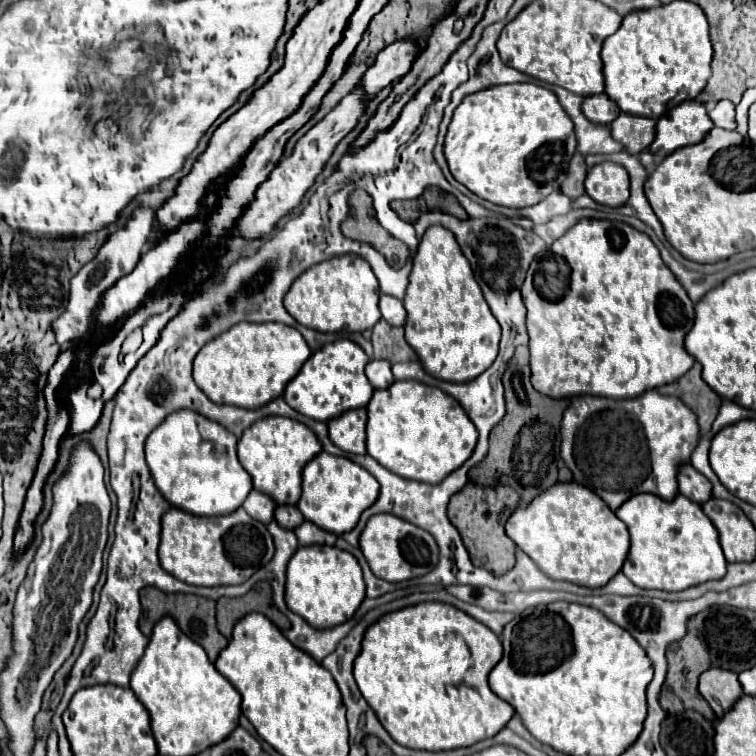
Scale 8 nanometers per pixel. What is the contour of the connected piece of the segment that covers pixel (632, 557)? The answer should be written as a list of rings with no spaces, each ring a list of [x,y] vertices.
[[[639,493],[627,499],[615,515],[627,525],[631,535],[631,549],[621,571],[637,587],[681,591],[709,579],[721,579],[727,573],[727,561],[715,525],[703,517],[701,505],[695,505],[695,501],[681,493],[673,501],[661,501],[661,497],[651,493]]]

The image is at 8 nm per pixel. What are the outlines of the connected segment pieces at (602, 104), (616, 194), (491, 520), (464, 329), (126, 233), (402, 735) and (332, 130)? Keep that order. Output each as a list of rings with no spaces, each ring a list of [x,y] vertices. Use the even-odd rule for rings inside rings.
[[[601,93],[601,95],[585,97],[585,101],[583,101],[583,113],[593,123],[609,125],[611,121],[615,121],[615,117],[619,117],[621,111],[615,105],[615,101],[611,101],[605,93]]]
[[[599,163],[589,169],[585,189],[591,199],[607,207],[621,207],[629,197],[629,177],[623,165]]]
[[[469,481],[457,495],[451,497],[447,507],[447,517],[461,533],[461,539],[469,551],[471,561],[477,567],[485,567],[495,575],[503,575],[515,565],[515,543],[507,537],[503,525],[509,513],[517,507],[517,501],[519,501],[519,493],[509,485],[483,487],[479,483]],[[505,507],[507,507],[507,515],[503,515]]]
[[[431,227],[423,235],[413,257],[403,303],[407,309],[405,339],[419,355],[427,373],[443,381],[467,383],[491,367],[499,351],[501,327],[449,229]]]
[[[137,209],[133,213],[133,219],[127,223],[125,229],[113,233],[107,243],[99,249],[97,257],[93,261],[89,261],[73,279],[71,279],[71,291],[69,291],[69,305],[67,311],[55,319],[53,329],[57,335],[57,343],[61,345],[61,349],[67,349],[67,345],[71,345],[71,341],[77,341],[79,337],[87,335],[87,329],[91,325],[91,315],[93,309],[99,305],[99,297],[105,289],[109,289],[115,281],[119,281],[121,277],[129,275],[133,271],[133,267],[137,265],[143,245],[147,241],[147,235],[151,233],[151,223],[153,223],[153,211],[151,209]]]
[[[425,601],[385,613],[367,629],[353,663],[353,677],[381,725],[399,745],[425,751],[457,749],[493,737],[515,713],[487,685],[487,675],[501,659],[501,653],[501,641],[487,625],[449,603]]]
[[[355,87],[349,95],[345,95],[337,103],[337,107],[331,113],[327,113],[315,127],[311,127],[309,133],[297,141],[295,151],[289,157],[283,157],[279,165],[271,171],[271,177],[267,177],[267,181],[259,185],[255,193],[255,201],[239,217],[239,225],[237,225],[239,235],[243,235],[245,239],[261,237],[263,233],[269,233],[285,213],[297,207],[305,191],[313,185],[315,177],[323,171],[323,165],[329,161],[337,143],[357,127],[359,119],[365,115],[365,109],[367,109],[367,95],[363,93],[363,89]]]

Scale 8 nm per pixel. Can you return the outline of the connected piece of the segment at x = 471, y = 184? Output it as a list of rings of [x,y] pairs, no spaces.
[[[535,83],[497,85],[471,93],[455,109],[445,137],[445,157],[453,177],[477,197],[517,209],[559,191],[575,147],[573,121],[557,95]]]

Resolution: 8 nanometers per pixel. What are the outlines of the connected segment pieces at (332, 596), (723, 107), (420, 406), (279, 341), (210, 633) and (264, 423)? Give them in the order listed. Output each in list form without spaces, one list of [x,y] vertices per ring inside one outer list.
[[[301,545],[287,565],[285,603],[311,627],[327,629],[347,621],[365,597],[363,573],[357,559],[339,547]]]
[[[719,101],[711,107],[709,111],[711,121],[715,123],[715,127],[721,129],[735,129],[735,105],[731,101]]]
[[[395,381],[389,389],[375,391],[367,413],[367,453],[405,479],[441,483],[471,457],[477,443],[477,429],[463,407],[441,389],[419,381]]]
[[[237,323],[197,353],[193,379],[215,403],[257,409],[285,391],[309,355],[311,349],[295,327],[283,323]]]
[[[145,587],[145,589],[141,589],[139,595],[141,595],[141,605],[143,605],[141,631],[143,631],[147,637],[151,635],[153,625],[155,625],[161,617],[169,615],[169,617],[173,617],[173,619],[177,621],[177,625],[181,627],[181,631],[183,631],[189,639],[197,641],[197,643],[205,649],[209,661],[215,661],[217,655],[219,655],[219,651],[227,645],[227,639],[219,633],[219,629],[217,629],[217,625],[215,625],[215,601],[213,601],[213,599],[199,597],[199,595],[185,595],[185,593],[165,593],[165,591],[155,589],[155,587]]]
[[[285,417],[259,419],[243,431],[237,453],[245,471],[253,479],[253,487],[269,495],[277,505],[295,505],[301,497],[301,471],[321,451],[317,435],[303,423]]]

